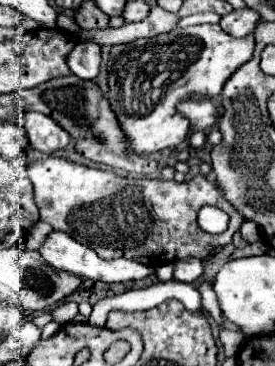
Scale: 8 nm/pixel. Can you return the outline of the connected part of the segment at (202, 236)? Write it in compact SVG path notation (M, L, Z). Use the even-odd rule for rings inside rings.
M46 157L28 165L28 179L34 185L40 219L50 223L56 231L72 235L106 261L124 257L156 267L182 257L206 257L210 251L218 253L226 247L244 221L244 217L226 203L216 183L202 175L194 177L190 183L130 179L62 157ZM204 205L214 205L230 215L230 227L222 235L208 235L198 227L196 215Z

